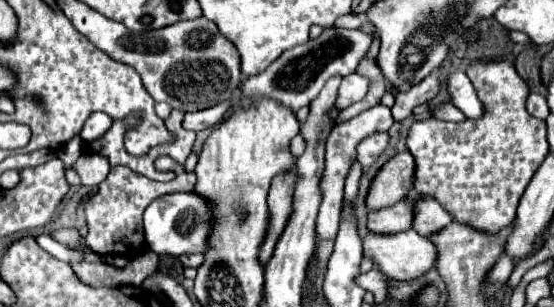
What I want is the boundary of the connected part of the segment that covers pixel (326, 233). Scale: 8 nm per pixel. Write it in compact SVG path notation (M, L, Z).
M375 105L367 111L363 111L361 115L349 119L347 123L335 125L329 139L327 139L327 155L325 155L325 173L323 173L323 181L321 181L321 191L323 191L323 203L319 207L319 217L317 217L317 235L319 239L331 239L335 241L337 237L337 229L339 229L339 211L341 211L341 201L343 201L343 185L345 185L345 175L351 167L351 161L355 159L355 147L357 143L367 137L373 135L377 131L387 131L393 125L393 117L391 117L391 109L385 105Z

